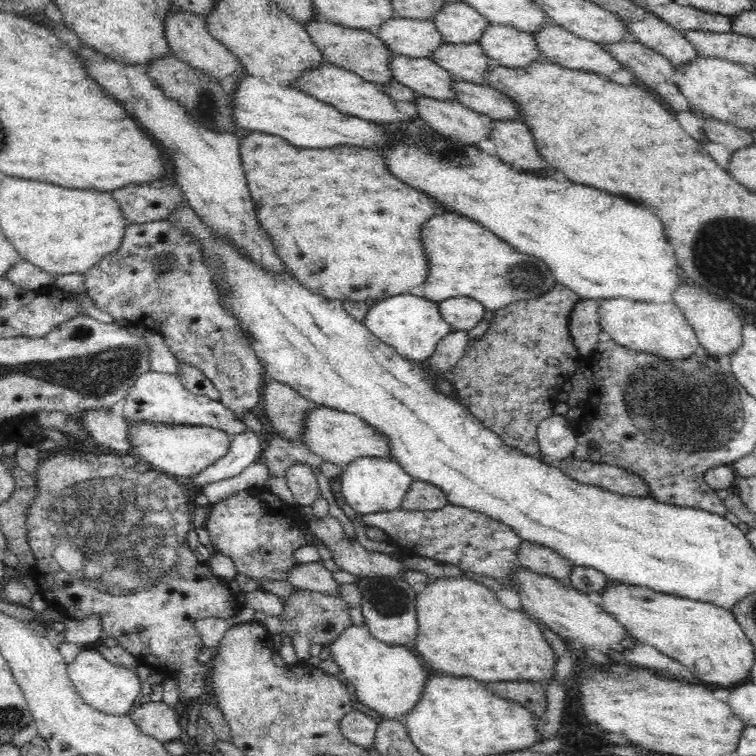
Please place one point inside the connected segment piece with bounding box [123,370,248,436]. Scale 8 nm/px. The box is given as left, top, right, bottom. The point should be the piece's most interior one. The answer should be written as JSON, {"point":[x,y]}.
{"point":[156,397]}

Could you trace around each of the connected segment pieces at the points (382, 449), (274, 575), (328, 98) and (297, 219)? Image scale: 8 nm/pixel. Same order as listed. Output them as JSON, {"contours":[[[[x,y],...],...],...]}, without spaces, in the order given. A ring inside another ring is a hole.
{"contours":[[[[316,407],[308,409],[305,416],[302,442],[312,450],[322,461],[329,462],[339,467],[346,467],[356,458],[386,458],[392,460],[388,439],[382,437],[380,432],[374,431],[365,420],[355,414],[348,414],[333,408]]],[[[254,487],[211,505],[204,527],[209,532],[208,539],[215,550],[221,552],[224,556],[228,556],[228,558],[232,558],[234,567],[240,574],[246,574],[248,578],[253,578],[256,582],[259,582],[262,578],[285,580],[285,576],[290,569],[302,566],[302,564],[296,562],[293,552],[307,544],[302,534],[303,529],[307,527],[307,523],[302,522],[299,518],[298,509],[298,506],[292,509],[290,505],[280,502],[278,496],[272,495],[264,487]]],[[[322,62],[317,67],[306,70],[301,76],[302,78],[298,78],[298,91],[315,98],[318,102],[326,102],[342,114],[378,123],[409,124],[414,119],[398,110],[395,101],[386,96],[378,84],[364,81],[357,74],[342,67]]],[[[250,132],[243,138],[239,139],[240,154],[242,154],[242,166],[244,166],[244,174],[246,174],[246,180],[248,180],[248,188],[250,188],[250,194],[252,194],[252,202],[258,206],[258,222],[264,224],[266,228],[266,234],[270,236],[270,240],[275,246],[276,254],[280,257],[282,264],[285,266],[285,270],[290,273],[294,278],[298,279],[298,282],[302,283],[306,289],[314,291],[314,294],[322,294],[329,299],[339,301],[367,301],[375,300],[379,301],[391,296],[404,294],[410,288],[416,288],[426,280],[426,273],[429,269],[427,258],[425,255],[422,241],[420,240],[420,228],[422,224],[438,214],[438,212],[444,212],[442,210],[442,204],[434,202],[432,198],[426,198],[426,194],[406,186],[404,182],[398,182],[386,168],[384,168],[384,162],[382,162],[382,153],[378,154],[378,150],[363,149],[355,146],[331,146],[324,147],[324,150],[318,149],[305,149],[292,146],[287,140],[274,136],[273,134],[264,134],[262,132]]]]}

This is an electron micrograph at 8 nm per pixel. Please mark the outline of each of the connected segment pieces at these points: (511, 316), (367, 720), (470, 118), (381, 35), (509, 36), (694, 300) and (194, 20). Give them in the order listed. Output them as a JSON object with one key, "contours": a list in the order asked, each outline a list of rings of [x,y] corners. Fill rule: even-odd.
{"contours":[[[[556,284],[539,297],[513,302],[495,310],[486,333],[470,338],[466,354],[443,374],[443,379],[452,383],[459,403],[466,405],[507,446],[533,458],[543,458],[537,427],[540,421],[553,414],[554,406],[564,397],[562,387],[574,374],[578,364],[576,358],[579,354],[569,333],[569,316],[578,301],[580,298],[573,290]]],[[[352,711],[339,720],[339,729],[344,738],[362,748],[374,746],[377,722],[365,713]]],[[[417,95],[413,100],[416,112],[430,128],[452,141],[486,146],[494,120],[462,103],[436,100]]],[[[405,17],[382,23],[375,35],[394,55],[410,58],[429,58],[444,43],[434,23]]],[[[490,23],[482,31],[477,43],[482,47],[489,62],[506,65],[508,68],[528,66],[541,57],[531,33],[511,26]]],[[[678,284],[671,294],[673,303],[682,311],[683,317],[694,329],[695,336],[698,337],[700,348],[710,356],[724,356],[733,353],[740,348],[742,342],[742,320],[734,312],[732,302],[728,300],[718,300],[716,296],[704,292],[702,288],[688,286],[688,284]]],[[[181,8],[170,10],[163,20],[163,33],[172,55],[188,63],[192,68],[207,72],[218,82],[225,80],[229,74],[238,76],[237,81],[246,76],[243,64],[240,64],[236,56],[208,32],[204,18]]]]}

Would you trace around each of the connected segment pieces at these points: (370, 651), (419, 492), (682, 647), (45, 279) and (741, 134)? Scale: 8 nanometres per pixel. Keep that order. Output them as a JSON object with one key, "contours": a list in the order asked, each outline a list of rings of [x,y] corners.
{"contours":[[[[350,625],[345,628],[333,643],[328,644],[327,652],[334,657],[342,680],[354,686],[358,702],[368,706],[392,720],[404,722],[405,716],[414,710],[420,698],[427,676],[431,671],[423,666],[412,649],[397,644],[384,644],[371,636],[366,626]]],[[[414,480],[402,500],[400,510],[438,510],[448,505],[446,495],[438,486],[428,484],[426,481]]],[[[615,582],[606,583],[599,593],[602,596],[600,606],[636,641],[653,646],[658,652],[680,662],[702,682],[730,689],[750,680],[755,650],[728,609],[709,602],[654,592],[643,586]]],[[[18,261],[14,268],[5,272],[4,278],[12,284],[26,290],[54,287],[56,277],[60,274],[48,274],[28,261]]],[[[702,115],[701,118],[703,118],[702,131],[708,140],[722,144],[731,153],[754,143],[751,131],[712,117]]]]}

